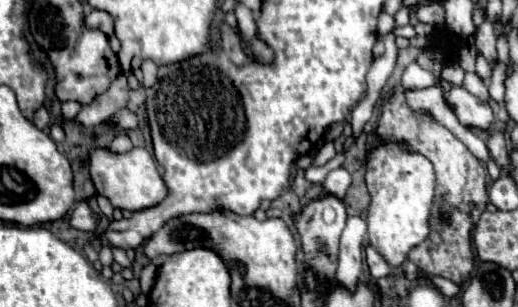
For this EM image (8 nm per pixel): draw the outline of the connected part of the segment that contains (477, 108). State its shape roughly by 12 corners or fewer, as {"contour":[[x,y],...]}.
{"contour":[[441,82],[445,100],[461,124],[491,130],[487,102],[463,86]]}

